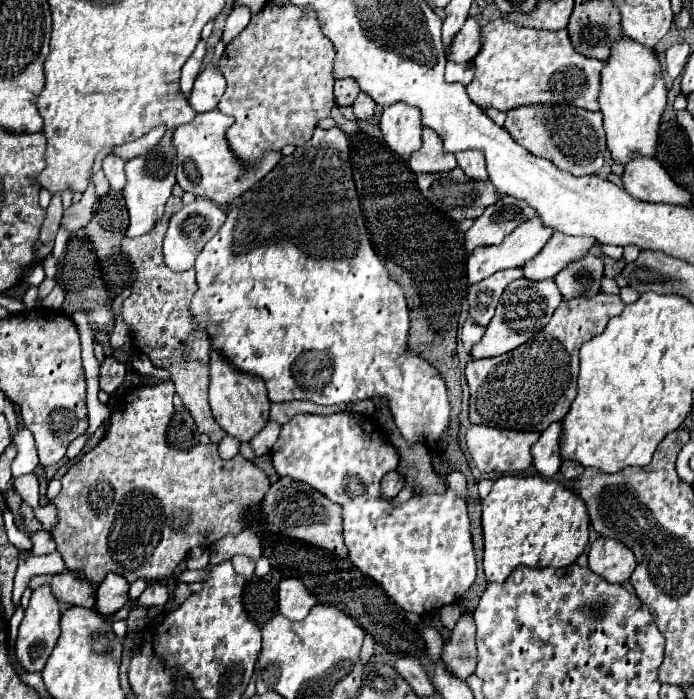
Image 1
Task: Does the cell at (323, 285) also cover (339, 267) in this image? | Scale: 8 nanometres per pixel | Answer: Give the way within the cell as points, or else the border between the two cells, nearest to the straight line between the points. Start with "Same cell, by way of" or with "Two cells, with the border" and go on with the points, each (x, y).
Same cell, by way of (327, 268)

